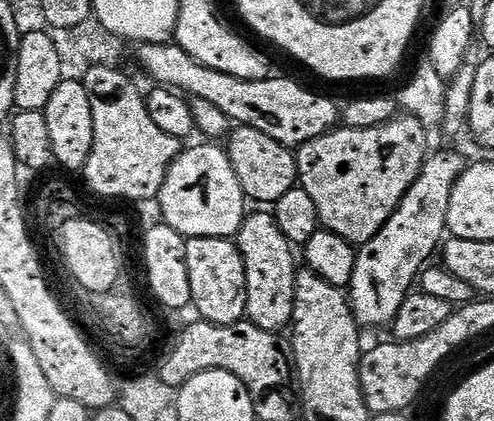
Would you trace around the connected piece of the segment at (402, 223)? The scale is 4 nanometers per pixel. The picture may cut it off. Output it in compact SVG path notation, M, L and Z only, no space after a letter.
M456 152L429 155L418 178L396 207L395 214L370 242L359 247L348 296L354 317L361 327L385 327L396 319L402 302L411 293L421 270L429 263L428 258L439 249L445 237L450 194L465 167L466 161Z

